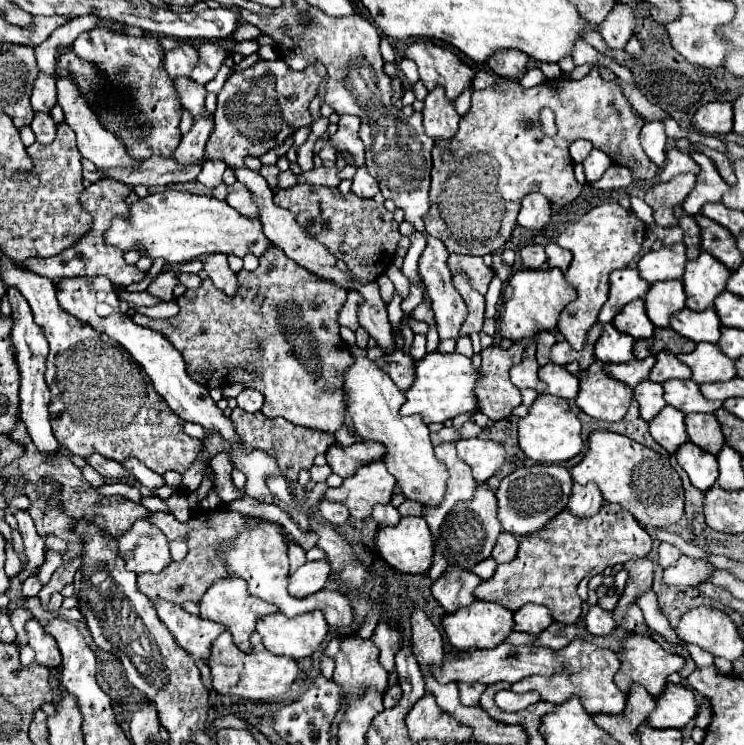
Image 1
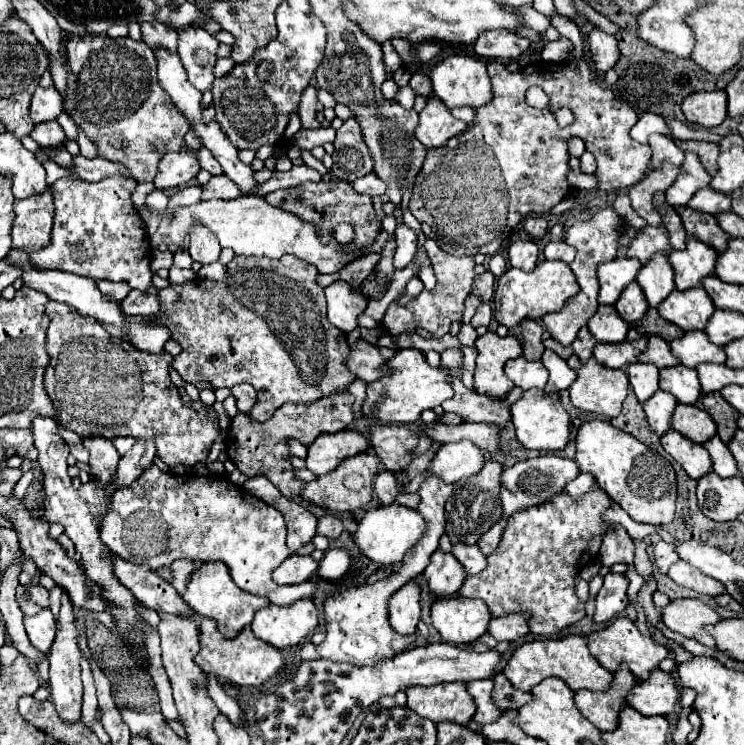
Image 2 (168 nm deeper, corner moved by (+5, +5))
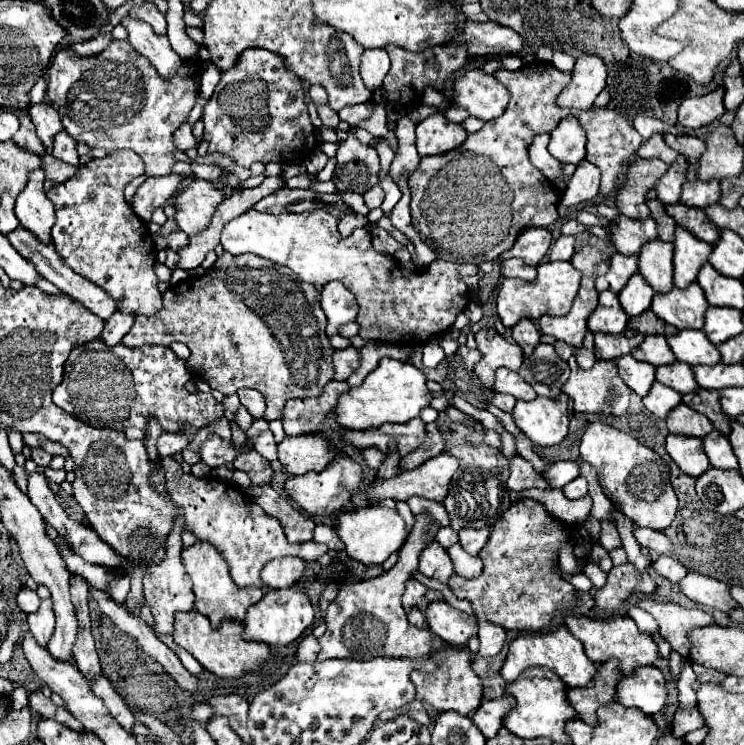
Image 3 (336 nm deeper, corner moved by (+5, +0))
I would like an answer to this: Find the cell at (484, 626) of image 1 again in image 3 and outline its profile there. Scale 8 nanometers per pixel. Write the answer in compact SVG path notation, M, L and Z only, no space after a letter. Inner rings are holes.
M433 601L425 609L427 623L435 635L439 635L447 645L463 649L469 639L477 635L477 619L465 611L453 609L447 601Z

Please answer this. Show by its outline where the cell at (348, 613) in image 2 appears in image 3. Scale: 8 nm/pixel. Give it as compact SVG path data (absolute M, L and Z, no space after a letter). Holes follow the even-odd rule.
M431 513L415 515L415 525L407 543L399 549L399 561L383 575L359 583L343 585L335 601L325 611L327 631L319 639L321 651L317 659L355 659L369 661L375 657L425 657L431 653L431 633L429 629L413 627L407 621L407 615L401 605L405 593L405 583L413 579L413 573L419 569L419 555L435 539L439 531L437 521Z

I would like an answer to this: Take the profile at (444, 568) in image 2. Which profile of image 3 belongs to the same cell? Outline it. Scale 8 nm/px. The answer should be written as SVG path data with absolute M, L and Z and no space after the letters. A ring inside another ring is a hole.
M429 543L423 553L421 553L421 559L419 559L419 571L425 575L425 577L431 577L431 579L437 579L441 581L443 585L447 585L449 577L455 573L453 571L453 563L449 559L449 553L437 543Z

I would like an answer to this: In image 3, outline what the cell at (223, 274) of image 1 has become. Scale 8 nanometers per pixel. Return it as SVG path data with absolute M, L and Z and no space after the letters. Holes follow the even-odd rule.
M203 179L191 181L175 199L175 207L177 207L175 221L179 229L185 231L187 237L205 231L205 227L209 227L211 217L223 199L225 199L225 191L213 187L209 181Z

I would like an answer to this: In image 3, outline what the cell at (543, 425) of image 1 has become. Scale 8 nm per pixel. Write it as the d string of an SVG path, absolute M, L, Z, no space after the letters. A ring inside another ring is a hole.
M567 395L555 399L537 397L533 401L517 401L513 409L515 425L539 447L559 445L567 435Z

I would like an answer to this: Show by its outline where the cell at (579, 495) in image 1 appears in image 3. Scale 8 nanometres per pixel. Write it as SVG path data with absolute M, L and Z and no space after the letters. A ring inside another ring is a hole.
M577 477L573 483L567 483L563 487L563 493L567 499L581 499L587 495L587 479L585 477Z

